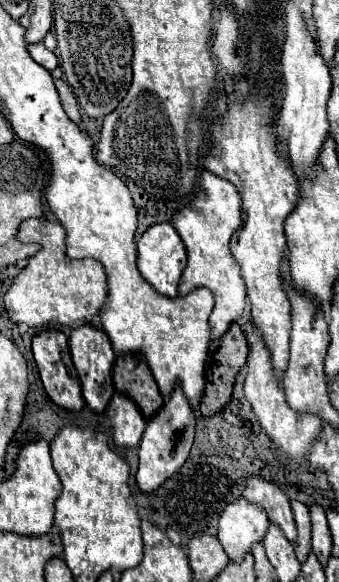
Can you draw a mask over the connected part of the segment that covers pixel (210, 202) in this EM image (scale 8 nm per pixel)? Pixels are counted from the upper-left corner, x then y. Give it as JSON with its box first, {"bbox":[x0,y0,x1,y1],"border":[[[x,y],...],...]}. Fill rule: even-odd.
{"bbox":[172,171,246,335],"border":[[[202,171],[199,175],[196,188],[200,188],[193,194],[194,198],[182,209],[178,209],[172,215],[172,227],[182,237],[186,251],[188,251],[188,265],[184,269],[178,285],[178,295],[186,295],[196,287],[208,287],[214,295],[214,311],[210,315],[210,325],[218,323],[218,335],[220,331],[226,331],[234,319],[238,319],[244,313],[244,299],[246,299],[246,285],[240,275],[240,265],[230,253],[230,237],[232,233],[242,225],[240,219],[240,193],[238,189],[210,173]]]}

